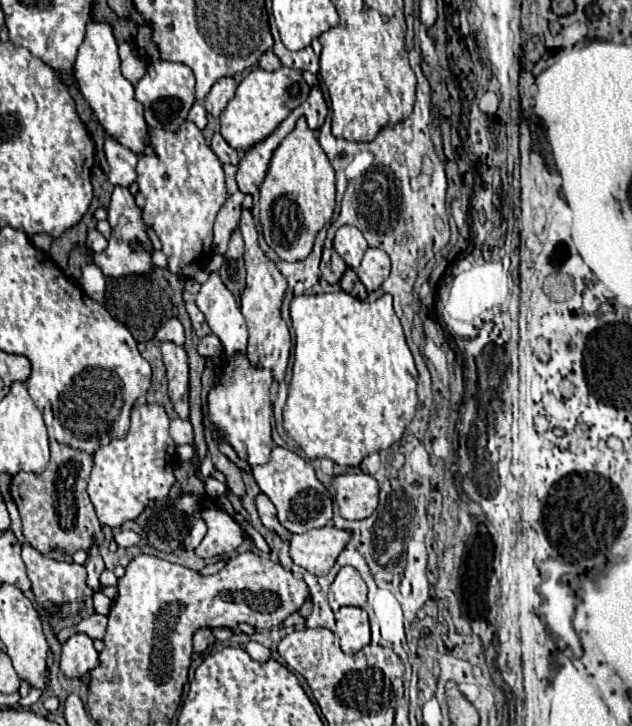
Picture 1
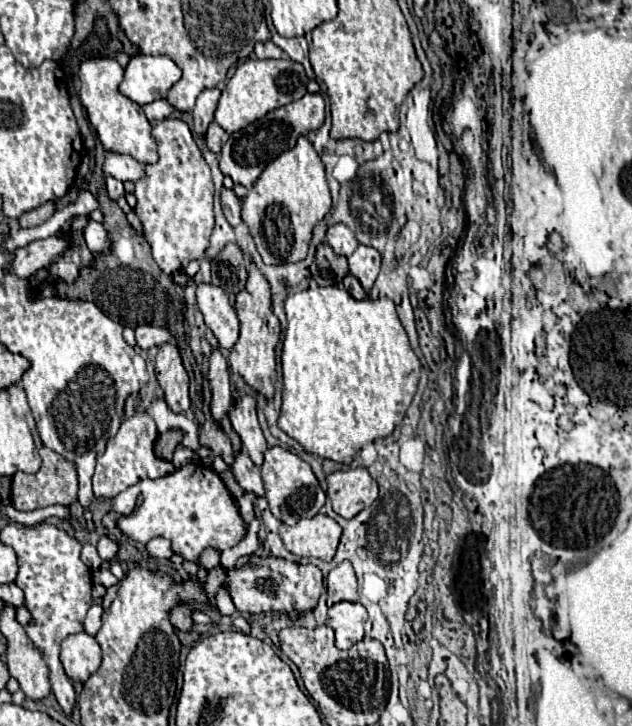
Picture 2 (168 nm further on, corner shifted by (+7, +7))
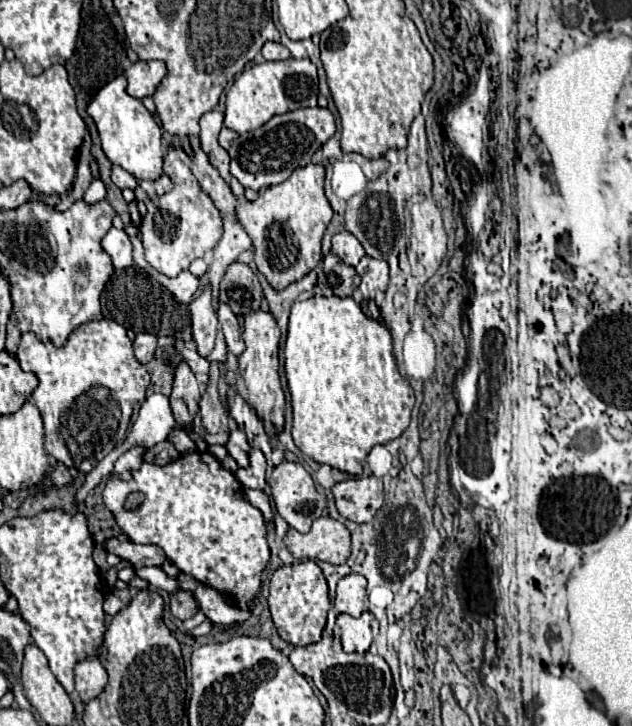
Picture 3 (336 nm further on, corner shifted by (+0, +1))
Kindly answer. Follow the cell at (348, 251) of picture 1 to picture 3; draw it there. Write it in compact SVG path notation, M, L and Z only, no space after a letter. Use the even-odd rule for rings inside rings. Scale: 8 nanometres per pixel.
M339 232L333 236L333 254L337 254L345 264L357 266L359 260L365 256L363 246L351 232Z

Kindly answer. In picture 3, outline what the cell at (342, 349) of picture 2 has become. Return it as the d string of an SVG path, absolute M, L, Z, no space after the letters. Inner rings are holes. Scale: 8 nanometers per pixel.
M313 296L293 304L285 374L293 406L293 442L319 464L361 476L371 448L399 438L411 422L415 390L397 370L391 332L379 320L367 318L353 298Z

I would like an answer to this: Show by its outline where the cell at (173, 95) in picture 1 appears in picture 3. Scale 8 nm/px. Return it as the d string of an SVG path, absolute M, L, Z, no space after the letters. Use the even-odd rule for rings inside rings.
M149 60L149 62L135 62L127 70L127 94L133 98L147 98L153 96L159 82L167 76L167 66L161 60Z

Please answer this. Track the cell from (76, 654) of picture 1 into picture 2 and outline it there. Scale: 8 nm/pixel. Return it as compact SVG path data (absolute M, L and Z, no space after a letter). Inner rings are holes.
M86 632L72 634L62 642L60 660L68 678L84 684L100 668L102 662L100 644L96 642L94 636Z

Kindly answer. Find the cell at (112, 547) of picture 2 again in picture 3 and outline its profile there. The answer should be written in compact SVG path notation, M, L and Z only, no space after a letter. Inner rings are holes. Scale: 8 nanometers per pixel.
M117 538L107 540L107 552L109 554L117 554L121 560L131 562L135 568L141 566L163 566L163 562L167 560L163 548L147 544L135 544L135 542L119 542Z

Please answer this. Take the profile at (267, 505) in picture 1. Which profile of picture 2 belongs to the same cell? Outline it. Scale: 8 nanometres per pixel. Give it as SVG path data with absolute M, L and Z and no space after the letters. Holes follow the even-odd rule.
M234 452L232 472L234 472L238 484L244 490L252 490L256 496L264 496L264 484L262 484L262 478L260 478L260 470L252 464L248 454Z

